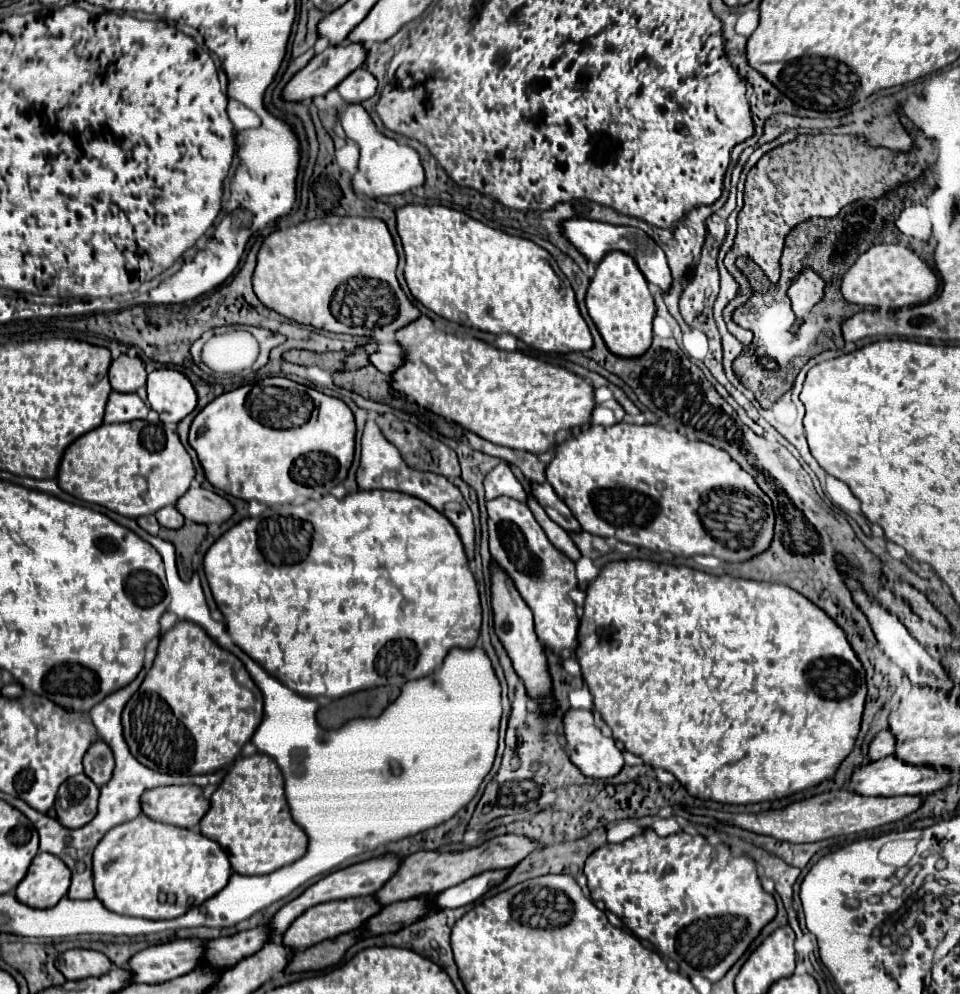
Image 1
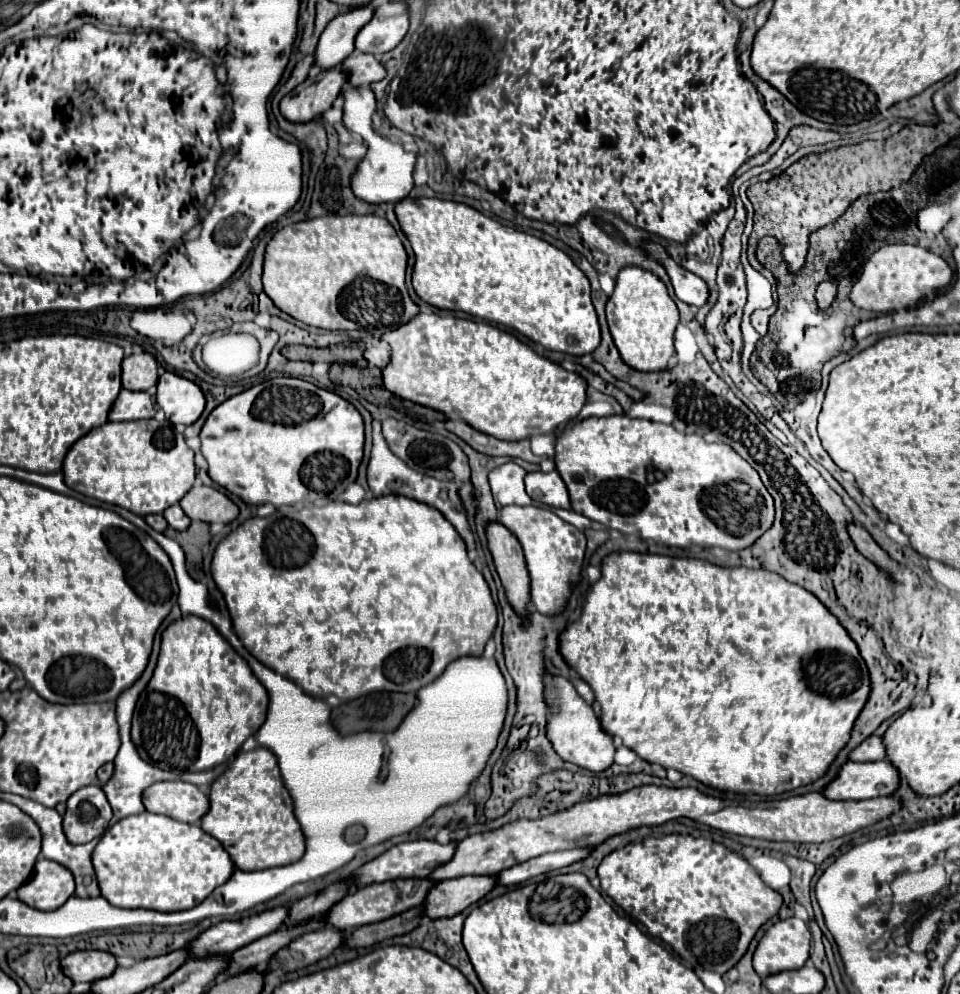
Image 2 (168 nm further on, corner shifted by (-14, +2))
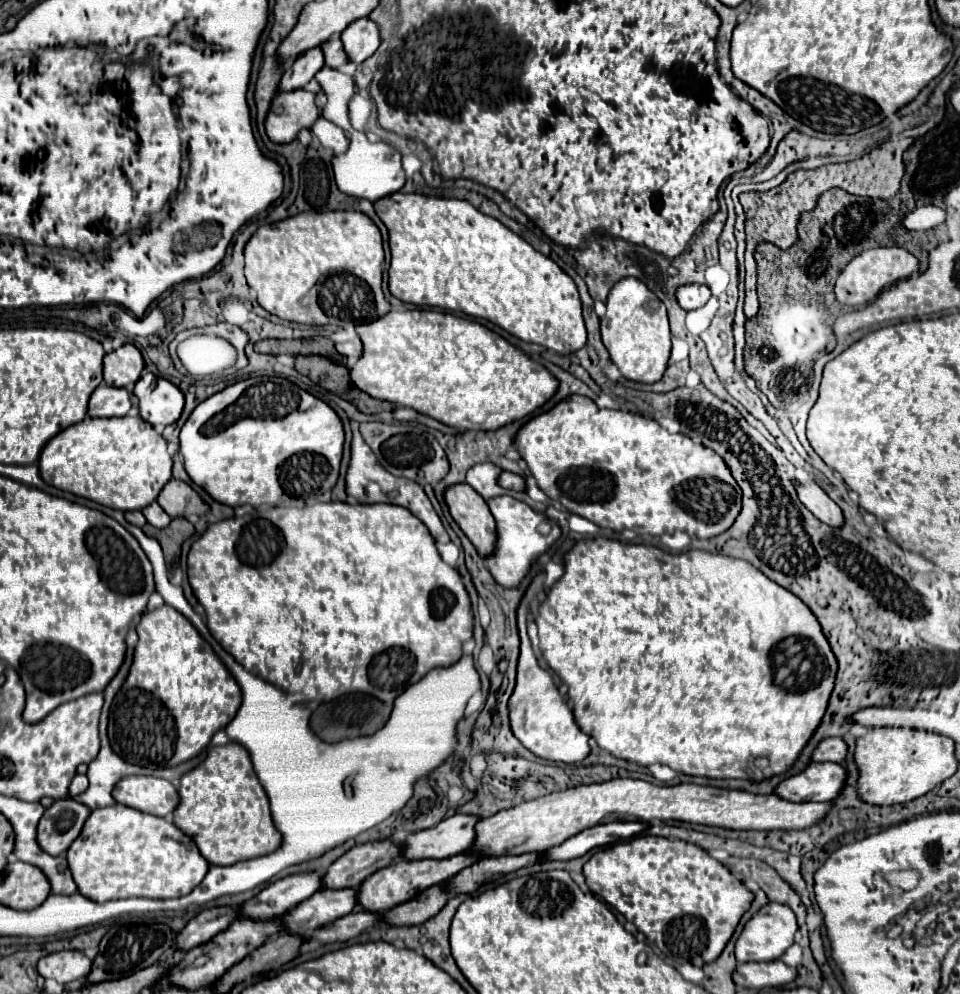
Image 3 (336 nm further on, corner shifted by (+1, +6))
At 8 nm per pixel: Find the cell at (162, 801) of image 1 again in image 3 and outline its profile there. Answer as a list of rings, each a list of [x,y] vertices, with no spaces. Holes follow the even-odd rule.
[[[156,776],[122,778],[112,790],[112,798],[118,804],[126,804],[154,816],[170,816],[178,806],[176,788],[168,780]]]

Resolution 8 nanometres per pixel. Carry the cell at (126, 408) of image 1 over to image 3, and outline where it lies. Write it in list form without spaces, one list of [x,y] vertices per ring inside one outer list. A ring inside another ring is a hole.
[[[100,384],[88,402],[90,418],[112,418],[126,416],[130,410],[130,396],[124,388],[114,388],[108,384]]]

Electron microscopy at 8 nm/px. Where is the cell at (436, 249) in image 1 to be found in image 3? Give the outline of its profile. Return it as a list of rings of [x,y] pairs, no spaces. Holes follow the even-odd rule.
[[[404,192],[380,198],[374,208],[388,228],[392,252],[388,290],[398,300],[484,318],[524,342],[540,344],[558,354],[574,354],[586,344],[582,304],[574,280],[554,260],[534,250],[496,218],[482,214],[466,200]]]

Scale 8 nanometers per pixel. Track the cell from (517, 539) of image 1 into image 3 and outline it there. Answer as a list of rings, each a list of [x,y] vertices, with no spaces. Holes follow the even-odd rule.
[[[500,496],[500,498],[490,498],[488,500],[490,512],[496,520],[496,546],[490,556],[484,556],[484,564],[488,570],[492,570],[492,576],[496,582],[502,586],[516,586],[530,570],[530,564],[550,548],[550,544],[560,536],[560,528],[556,522],[546,518],[540,512],[534,512],[528,504],[512,498],[512,496]]]

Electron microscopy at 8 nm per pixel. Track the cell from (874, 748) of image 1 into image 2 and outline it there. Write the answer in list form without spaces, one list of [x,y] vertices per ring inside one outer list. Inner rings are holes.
[[[869,736],[865,742],[861,742],[849,756],[855,762],[873,762],[873,760],[883,760],[887,758],[887,750],[883,746],[881,736]]]

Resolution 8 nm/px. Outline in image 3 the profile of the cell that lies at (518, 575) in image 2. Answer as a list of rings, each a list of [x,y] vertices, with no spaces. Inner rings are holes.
[[[464,482],[448,486],[444,492],[444,500],[452,518],[476,546],[478,554],[492,554],[496,542],[496,524],[484,498],[480,498],[480,494],[476,494],[476,490],[472,490],[472,486]]]

